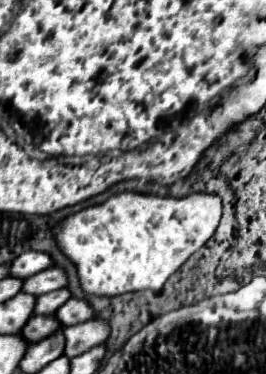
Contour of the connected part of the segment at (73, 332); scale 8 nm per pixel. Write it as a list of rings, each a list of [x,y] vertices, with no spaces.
[[[92,318],[88,322],[64,328],[64,336],[66,336],[66,356],[74,358],[76,354],[82,354],[106,342],[110,336],[110,322],[102,318]]]

